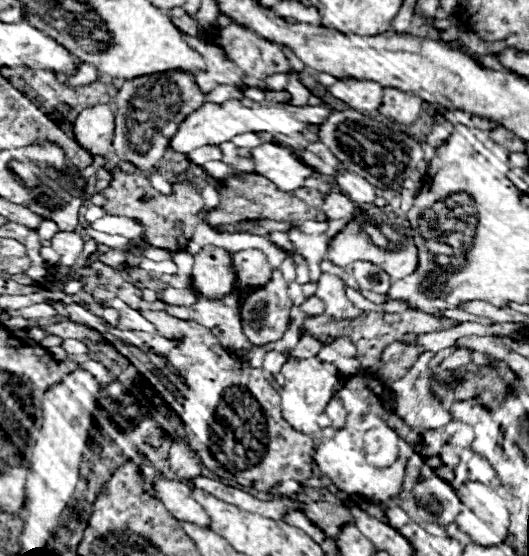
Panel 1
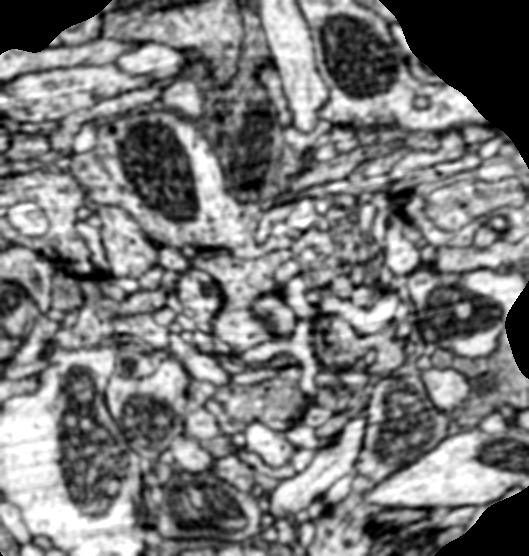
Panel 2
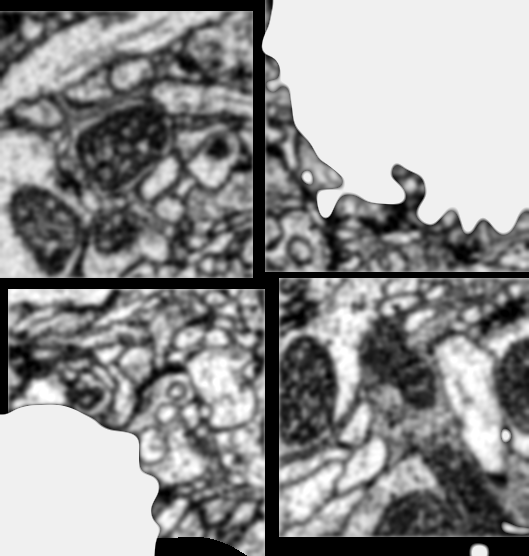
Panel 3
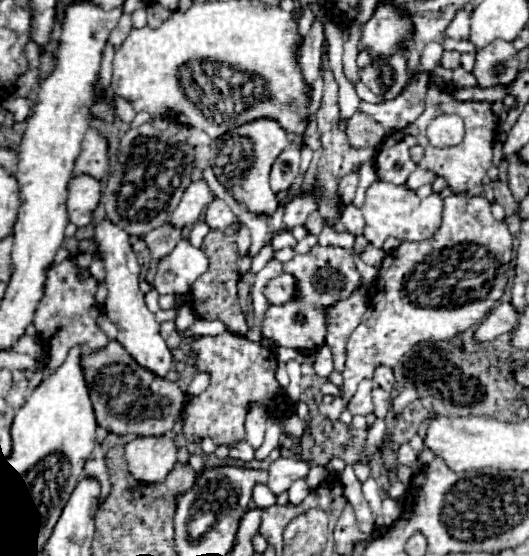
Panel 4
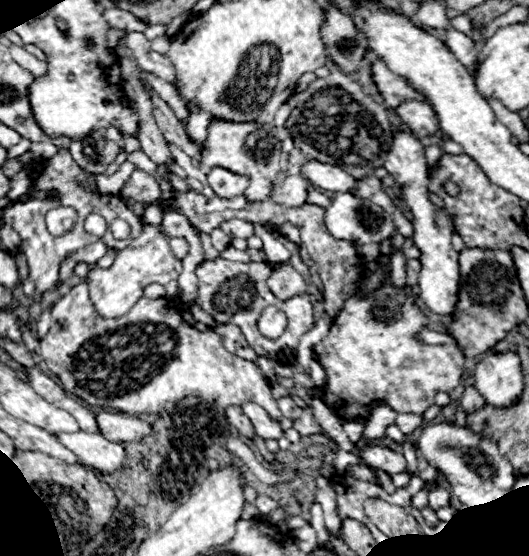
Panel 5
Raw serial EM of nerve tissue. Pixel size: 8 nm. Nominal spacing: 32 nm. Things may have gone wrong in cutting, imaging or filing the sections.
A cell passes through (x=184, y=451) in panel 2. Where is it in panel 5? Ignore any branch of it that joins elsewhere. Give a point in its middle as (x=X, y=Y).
(x=329, y=177)

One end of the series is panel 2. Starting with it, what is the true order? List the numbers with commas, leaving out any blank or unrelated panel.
2, 1, 4, 3, 5

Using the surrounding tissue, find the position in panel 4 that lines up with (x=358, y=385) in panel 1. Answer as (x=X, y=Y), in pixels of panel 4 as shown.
(x=387, y=162)

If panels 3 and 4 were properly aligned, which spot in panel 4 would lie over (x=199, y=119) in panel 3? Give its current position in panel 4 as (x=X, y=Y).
(x=138, y=259)

